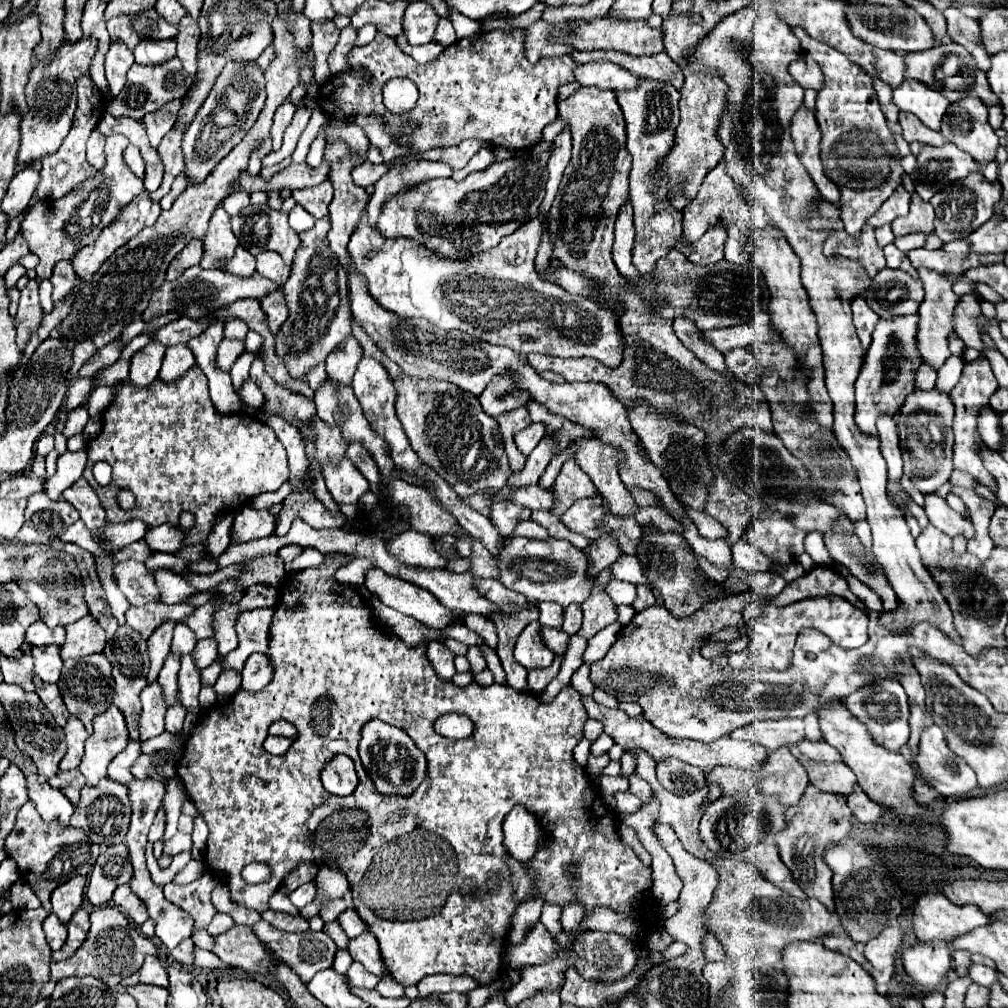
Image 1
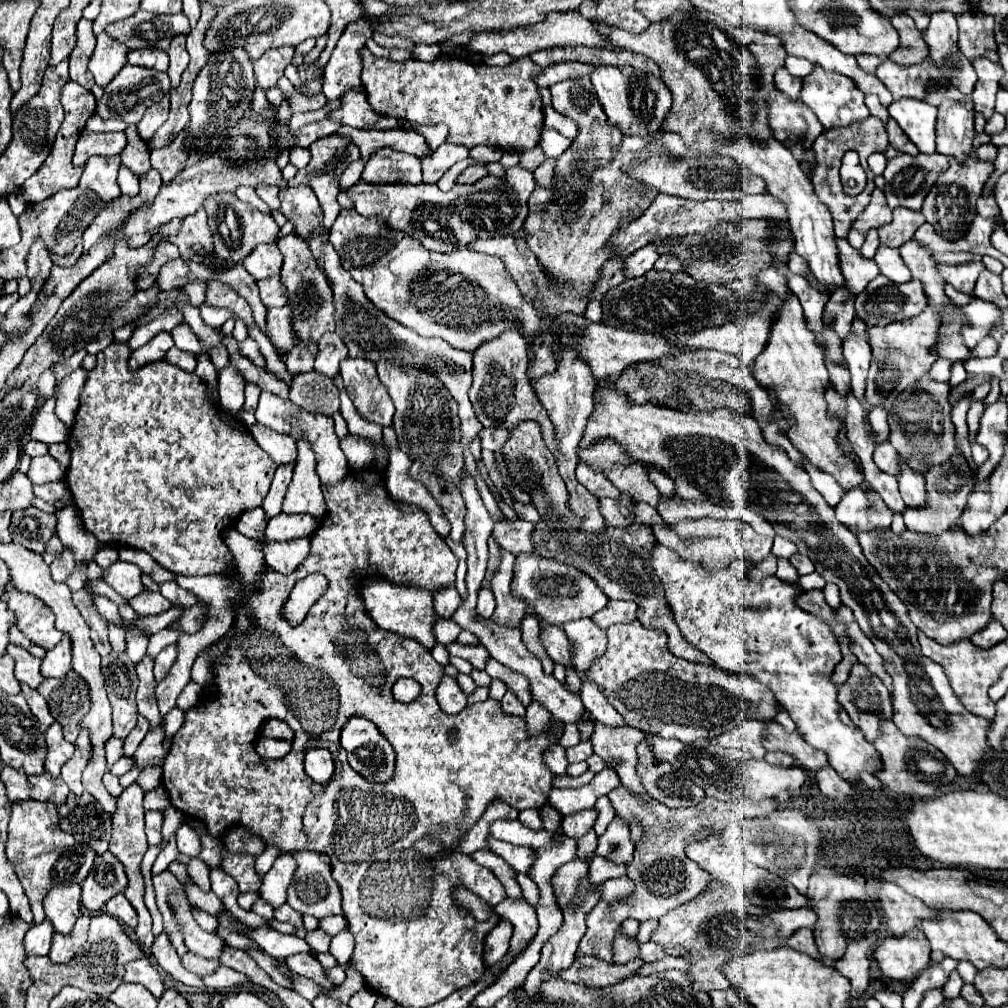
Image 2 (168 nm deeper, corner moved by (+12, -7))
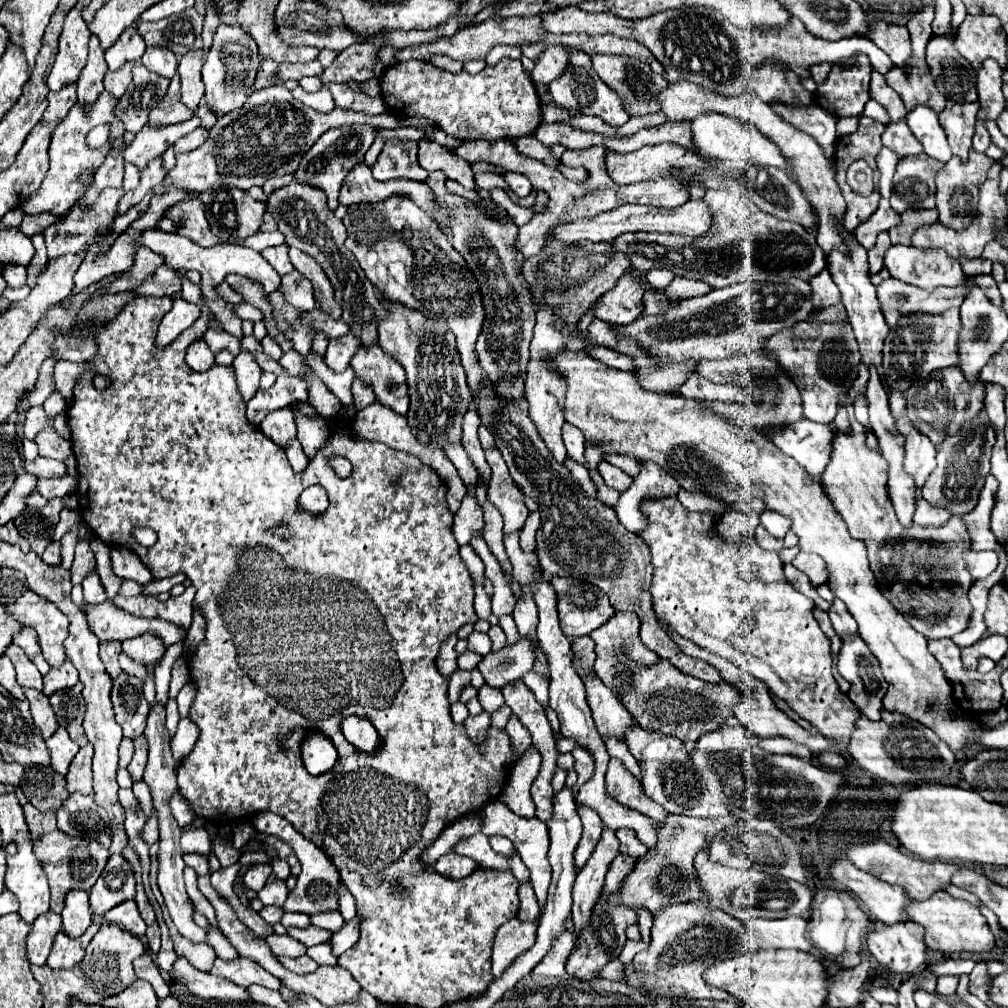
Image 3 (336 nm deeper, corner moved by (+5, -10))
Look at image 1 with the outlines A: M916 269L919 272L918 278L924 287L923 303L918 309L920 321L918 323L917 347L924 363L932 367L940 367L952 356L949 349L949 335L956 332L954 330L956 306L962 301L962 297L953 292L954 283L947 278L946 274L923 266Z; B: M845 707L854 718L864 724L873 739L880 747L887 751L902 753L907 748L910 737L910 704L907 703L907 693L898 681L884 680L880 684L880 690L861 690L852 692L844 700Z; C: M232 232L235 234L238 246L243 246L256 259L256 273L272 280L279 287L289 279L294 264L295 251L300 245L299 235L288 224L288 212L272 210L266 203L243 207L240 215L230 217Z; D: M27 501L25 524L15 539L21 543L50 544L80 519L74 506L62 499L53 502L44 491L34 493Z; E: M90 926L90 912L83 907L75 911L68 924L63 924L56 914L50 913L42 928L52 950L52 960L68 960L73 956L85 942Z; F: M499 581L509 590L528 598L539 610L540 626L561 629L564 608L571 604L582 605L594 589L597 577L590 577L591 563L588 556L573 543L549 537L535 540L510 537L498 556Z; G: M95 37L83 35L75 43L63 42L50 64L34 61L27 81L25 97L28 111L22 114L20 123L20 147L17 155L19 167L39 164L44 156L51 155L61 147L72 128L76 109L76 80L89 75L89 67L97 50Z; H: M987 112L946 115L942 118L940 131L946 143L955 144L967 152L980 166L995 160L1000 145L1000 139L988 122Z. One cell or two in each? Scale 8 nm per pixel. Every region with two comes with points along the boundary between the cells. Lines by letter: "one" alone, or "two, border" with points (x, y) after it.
A: one
B: one
C: two, border (255, 256), (260, 251), (272, 250), (291, 267)
D: one
E: two, border (66, 924), (67, 935), (64, 939), (64, 944), (59, 949), (52, 951)
F: two, border (535, 604), (538, 601), (548, 600), (555, 601), (563, 608)
G: one
H: one

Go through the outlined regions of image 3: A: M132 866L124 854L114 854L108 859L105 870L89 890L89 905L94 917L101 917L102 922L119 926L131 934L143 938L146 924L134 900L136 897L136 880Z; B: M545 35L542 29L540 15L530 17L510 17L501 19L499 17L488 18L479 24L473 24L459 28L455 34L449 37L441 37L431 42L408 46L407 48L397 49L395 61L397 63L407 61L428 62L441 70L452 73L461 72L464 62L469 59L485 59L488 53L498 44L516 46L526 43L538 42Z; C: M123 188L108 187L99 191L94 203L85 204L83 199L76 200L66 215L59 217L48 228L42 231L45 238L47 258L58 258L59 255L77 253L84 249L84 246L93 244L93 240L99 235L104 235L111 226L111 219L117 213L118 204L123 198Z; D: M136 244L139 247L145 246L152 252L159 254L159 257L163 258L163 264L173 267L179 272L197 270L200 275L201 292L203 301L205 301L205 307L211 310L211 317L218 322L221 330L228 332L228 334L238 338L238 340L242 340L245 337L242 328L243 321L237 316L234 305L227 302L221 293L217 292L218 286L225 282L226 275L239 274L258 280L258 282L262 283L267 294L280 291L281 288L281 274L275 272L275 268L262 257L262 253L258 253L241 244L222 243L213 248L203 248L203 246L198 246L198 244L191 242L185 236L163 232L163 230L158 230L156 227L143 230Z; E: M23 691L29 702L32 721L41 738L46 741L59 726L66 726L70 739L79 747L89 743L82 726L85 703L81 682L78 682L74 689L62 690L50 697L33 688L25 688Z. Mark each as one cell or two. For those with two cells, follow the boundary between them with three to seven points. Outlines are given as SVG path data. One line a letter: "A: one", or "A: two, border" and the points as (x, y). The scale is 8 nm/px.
A: two, border (133, 900), (126, 900), (115, 905), (101, 917)
B: two, border (429, 60), (435, 53), (441, 53), (463, 62)
C: one
D: one
E: two, border (49, 697), (48, 701), (59, 725)

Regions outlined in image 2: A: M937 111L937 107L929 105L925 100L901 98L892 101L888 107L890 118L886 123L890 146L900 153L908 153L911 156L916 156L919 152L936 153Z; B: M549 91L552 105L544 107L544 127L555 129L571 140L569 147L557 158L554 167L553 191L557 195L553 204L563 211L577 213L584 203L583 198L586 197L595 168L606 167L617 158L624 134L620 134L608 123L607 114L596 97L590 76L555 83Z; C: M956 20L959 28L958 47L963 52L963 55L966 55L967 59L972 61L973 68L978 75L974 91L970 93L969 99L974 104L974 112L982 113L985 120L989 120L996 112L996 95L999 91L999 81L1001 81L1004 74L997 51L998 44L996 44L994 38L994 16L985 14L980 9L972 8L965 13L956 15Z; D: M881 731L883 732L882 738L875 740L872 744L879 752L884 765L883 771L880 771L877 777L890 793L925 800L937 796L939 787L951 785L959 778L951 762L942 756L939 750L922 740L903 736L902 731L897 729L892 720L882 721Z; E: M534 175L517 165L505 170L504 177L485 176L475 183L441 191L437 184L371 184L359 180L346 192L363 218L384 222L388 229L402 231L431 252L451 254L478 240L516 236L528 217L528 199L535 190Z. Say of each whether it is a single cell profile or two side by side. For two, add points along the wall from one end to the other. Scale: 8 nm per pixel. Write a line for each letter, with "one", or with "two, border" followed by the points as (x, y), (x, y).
A: two, border (890, 118), (896, 122), (919, 151)
B: two, border (552, 105), (559, 113), (567, 116), (576, 125), (577, 132), (571, 140)
C: two, border (972, 62), (976, 58), (983, 56), (999, 62)
D: one
E: one

